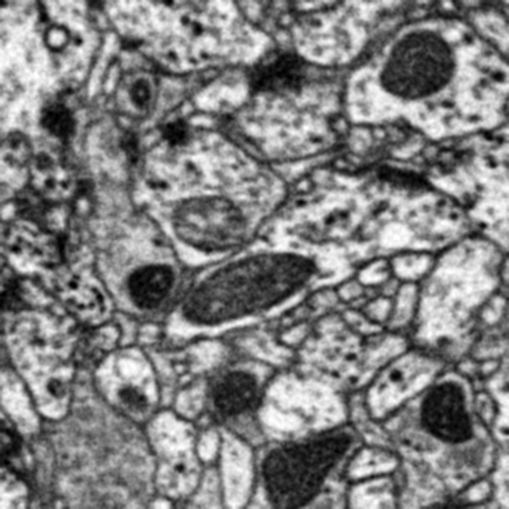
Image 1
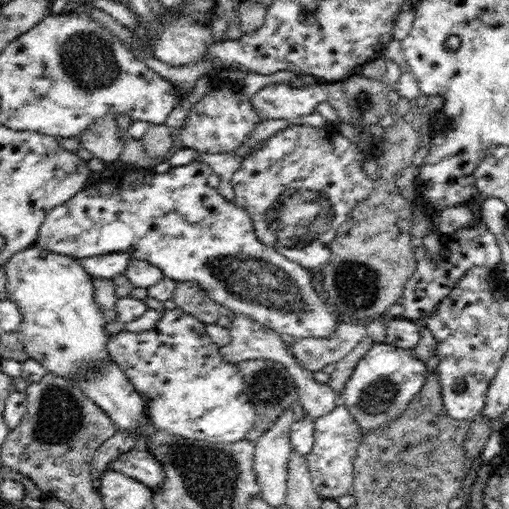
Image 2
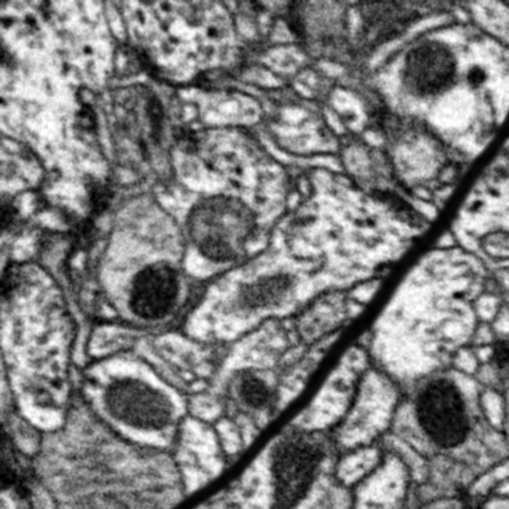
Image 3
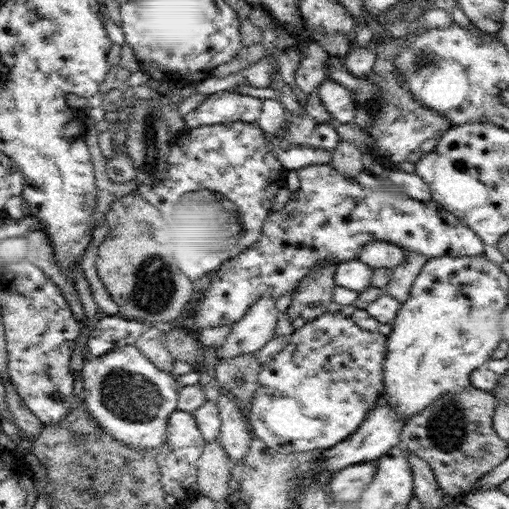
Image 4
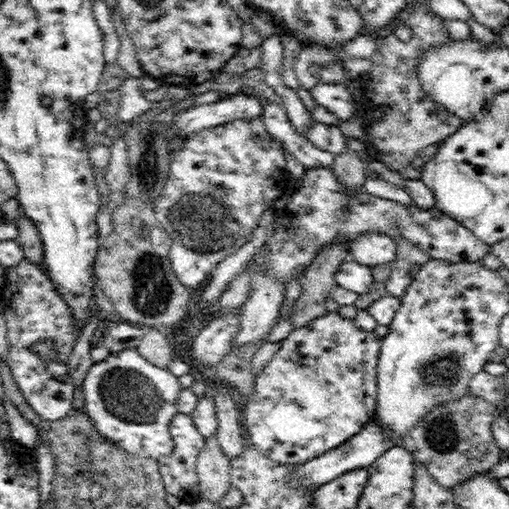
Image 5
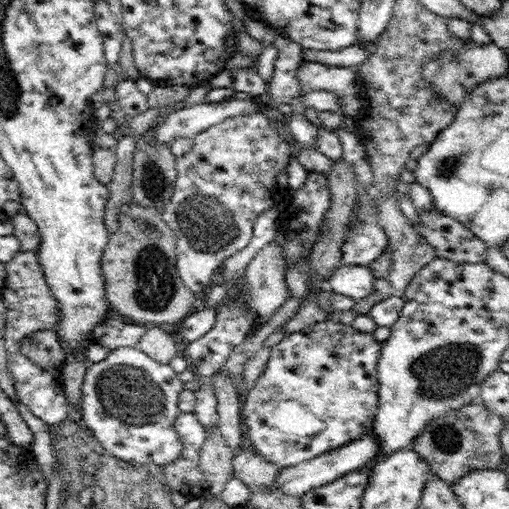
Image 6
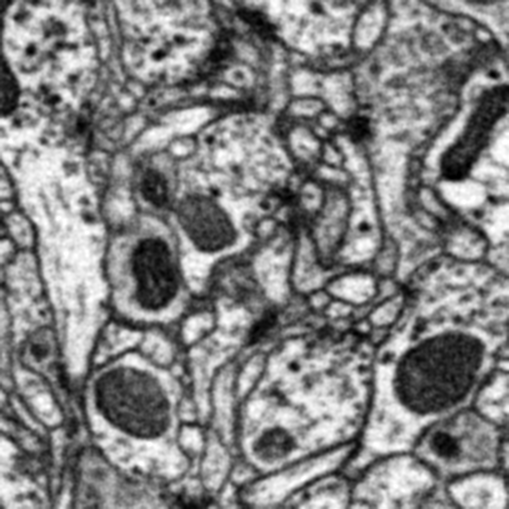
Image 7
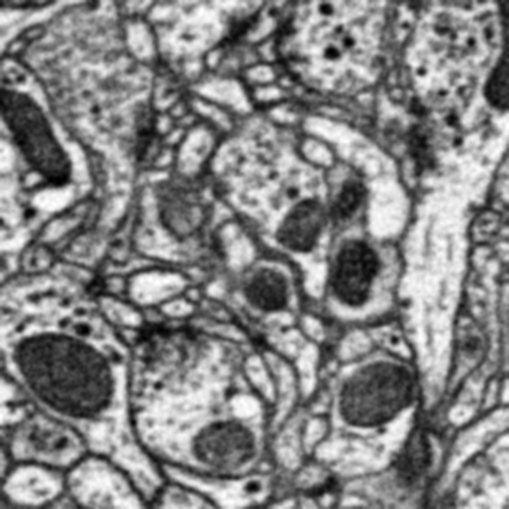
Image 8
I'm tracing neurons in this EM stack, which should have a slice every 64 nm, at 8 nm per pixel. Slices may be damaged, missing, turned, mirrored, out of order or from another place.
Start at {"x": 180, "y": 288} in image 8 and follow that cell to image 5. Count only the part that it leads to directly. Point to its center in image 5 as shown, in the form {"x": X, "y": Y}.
{"x": 358, "y": 278}

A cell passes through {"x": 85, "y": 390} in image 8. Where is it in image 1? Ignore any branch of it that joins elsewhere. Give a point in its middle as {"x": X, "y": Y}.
{"x": 447, "y": 313}

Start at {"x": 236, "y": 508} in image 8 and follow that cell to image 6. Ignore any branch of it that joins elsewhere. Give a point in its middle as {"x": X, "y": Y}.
{"x": 295, "y": 482}

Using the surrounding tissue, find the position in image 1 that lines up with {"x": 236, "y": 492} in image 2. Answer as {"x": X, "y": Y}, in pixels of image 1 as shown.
{"x": 270, "y": 493}

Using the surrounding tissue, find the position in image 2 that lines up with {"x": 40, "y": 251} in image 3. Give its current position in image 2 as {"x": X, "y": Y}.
{"x": 473, "y": 253}

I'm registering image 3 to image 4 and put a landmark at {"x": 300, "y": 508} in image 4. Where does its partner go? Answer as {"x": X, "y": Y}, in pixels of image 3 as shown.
{"x": 297, "y": 496}

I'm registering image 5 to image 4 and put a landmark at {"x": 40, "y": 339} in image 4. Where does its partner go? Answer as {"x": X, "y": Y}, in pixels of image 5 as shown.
{"x": 44, "y": 341}

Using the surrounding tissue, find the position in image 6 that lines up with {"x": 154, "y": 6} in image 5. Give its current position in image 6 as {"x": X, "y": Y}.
{"x": 152, "y": 5}

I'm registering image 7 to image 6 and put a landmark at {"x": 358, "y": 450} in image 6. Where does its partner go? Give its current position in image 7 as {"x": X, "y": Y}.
{"x": 347, "y": 446}

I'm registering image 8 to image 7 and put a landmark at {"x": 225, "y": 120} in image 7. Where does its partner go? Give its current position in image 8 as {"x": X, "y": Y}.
{"x": 278, "y": 120}

